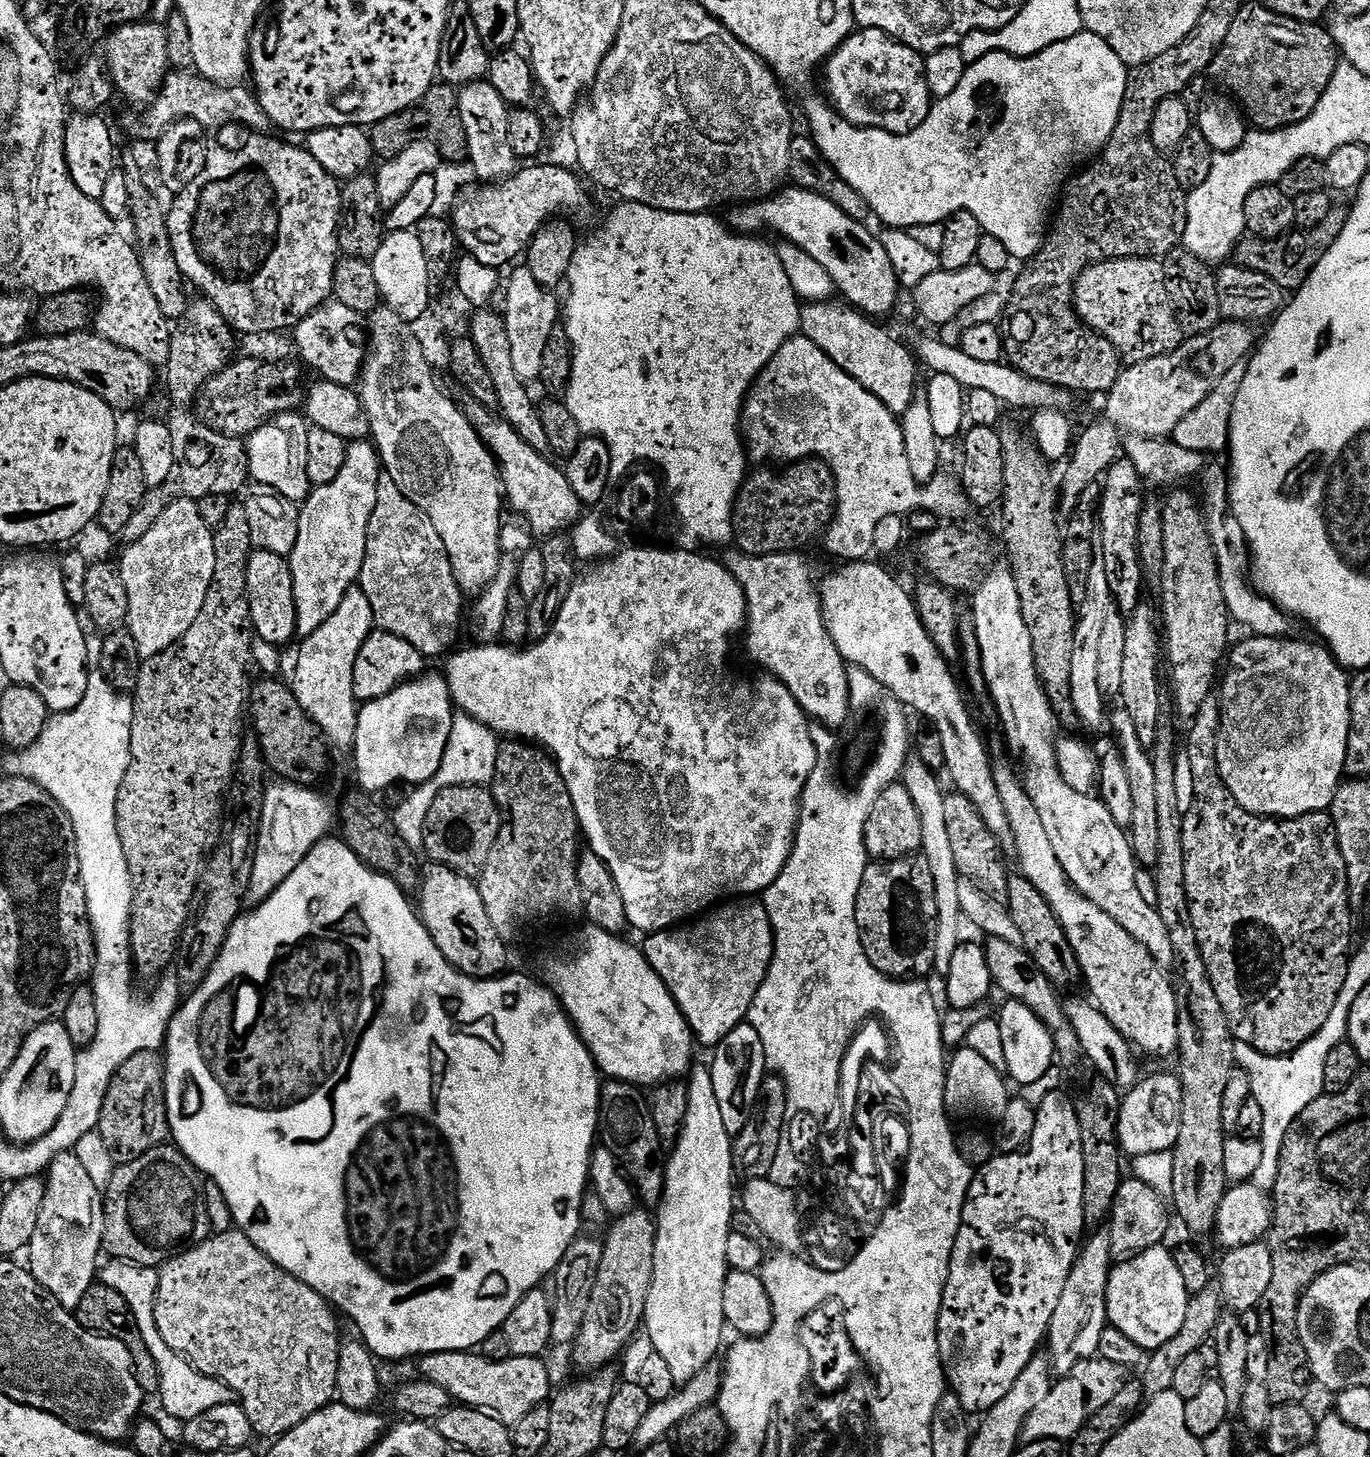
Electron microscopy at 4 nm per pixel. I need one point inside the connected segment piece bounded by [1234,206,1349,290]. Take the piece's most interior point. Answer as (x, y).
(1288, 261)

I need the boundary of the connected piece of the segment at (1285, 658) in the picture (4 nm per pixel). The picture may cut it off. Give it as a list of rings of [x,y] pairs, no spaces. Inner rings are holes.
[[[1249,635],[1247,639],[1242,641],[1237,648],[1235,645],[1231,649],[1226,660],[1226,668],[1229,668],[1229,672],[1223,673],[1222,683],[1218,688],[1220,729],[1216,743],[1216,761],[1222,782],[1230,790],[1230,794],[1234,794],[1238,806],[1242,806],[1248,812],[1253,812],[1255,816],[1295,820],[1297,816],[1305,816],[1311,812],[1328,812],[1332,807],[1336,792],[1346,776],[1344,763],[1348,749],[1348,735],[1352,725],[1352,685],[1349,673],[1340,667],[1336,657],[1328,651],[1327,647],[1321,646],[1319,643],[1316,643],[1317,645],[1307,644],[1304,640],[1292,640],[1293,638],[1279,636]]]

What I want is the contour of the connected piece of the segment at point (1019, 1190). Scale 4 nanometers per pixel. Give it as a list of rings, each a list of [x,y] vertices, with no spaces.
[[[1063,1091],[1049,1094],[1040,1106],[1036,1108],[1036,1125],[1032,1141],[1025,1151],[1011,1154],[996,1154],[987,1164],[983,1165],[973,1175],[972,1185],[968,1191],[968,1201],[964,1204],[962,1226],[958,1230],[958,1238],[954,1242],[952,1261],[948,1271],[948,1281],[944,1287],[944,1297],[938,1318],[938,1350],[940,1361],[944,1367],[944,1378],[947,1387],[962,1402],[962,1406],[969,1414],[983,1414],[989,1412],[1006,1394],[1010,1394],[1010,1386],[1018,1382],[1018,1374],[1026,1370],[1033,1356],[1037,1355],[1036,1348],[1045,1343],[1050,1318],[1054,1318],[1054,1310],[1058,1307],[1058,1298],[1062,1298],[1062,1289],[1066,1287],[1066,1278],[1070,1278],[1070,1270],[1076,1261],[1076,1254],[1082,1247],[1082,1237],[1086,1232],[1084,1222],[1084,1207],[1082,1206],[1082,1186],[1084,1185],[1084,1167],[1082,1166],[1082,1134],[1078,1130],[1076,1104],[1063,1096]]]

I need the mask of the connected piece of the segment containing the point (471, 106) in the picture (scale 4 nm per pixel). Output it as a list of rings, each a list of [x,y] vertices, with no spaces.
[[[487,79],[463,85],[459,94],[459,113],[466,129],[468,162],[472,164],[475,177],[485,183],[506,180],[518,168],[518,159],[510,142],[509,105],[502,94],[488,84]]]

